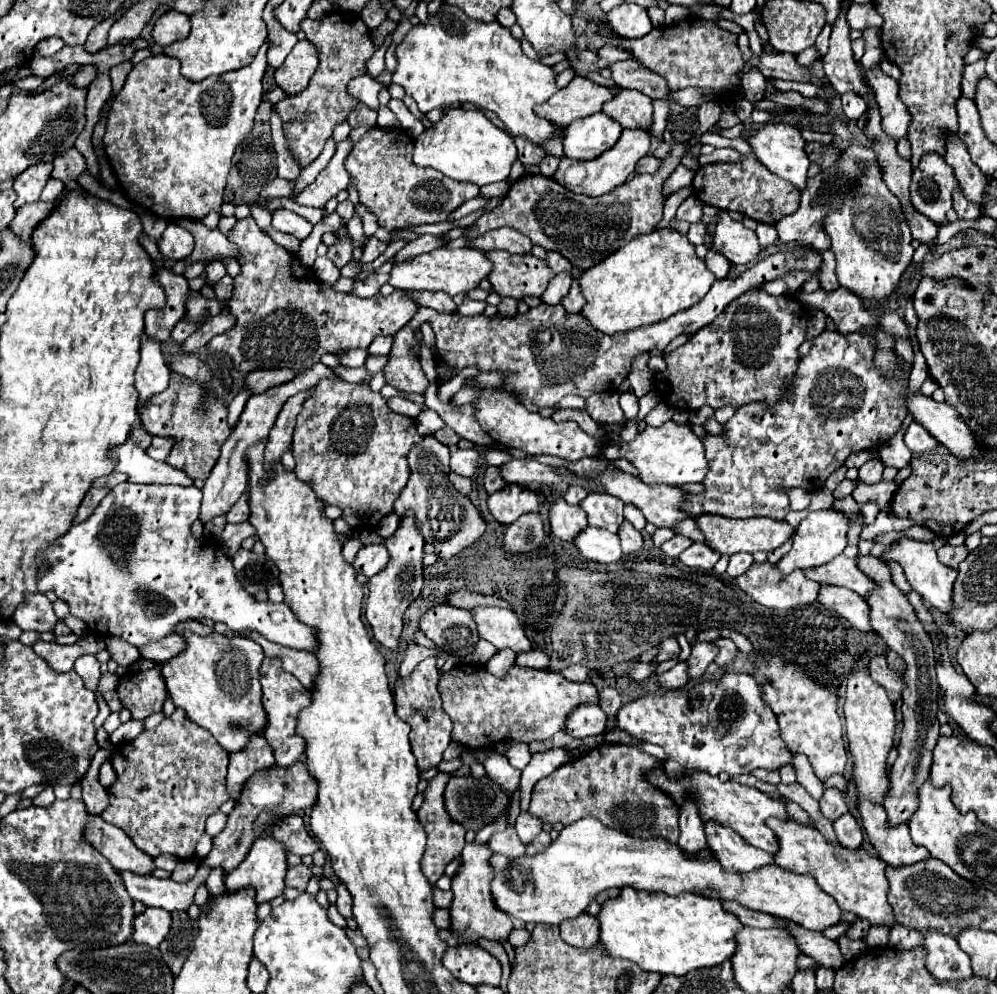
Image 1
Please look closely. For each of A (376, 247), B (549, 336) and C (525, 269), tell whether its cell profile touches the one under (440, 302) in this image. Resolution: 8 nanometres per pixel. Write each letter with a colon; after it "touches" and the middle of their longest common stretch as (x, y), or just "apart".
A: apart
B: touches (436, 309)
C: apart

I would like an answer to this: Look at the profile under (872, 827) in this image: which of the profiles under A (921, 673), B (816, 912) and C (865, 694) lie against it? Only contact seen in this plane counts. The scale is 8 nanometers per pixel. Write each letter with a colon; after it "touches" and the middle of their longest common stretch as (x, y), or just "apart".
A: touches (889, 817)
B: apart
C: touches (870, 802)

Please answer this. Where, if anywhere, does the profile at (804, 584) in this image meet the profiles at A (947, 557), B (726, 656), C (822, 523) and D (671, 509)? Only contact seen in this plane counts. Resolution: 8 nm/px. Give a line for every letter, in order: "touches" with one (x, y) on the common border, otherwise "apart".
A: apart
B: apart
C: touches (787, 574)
D: apart

